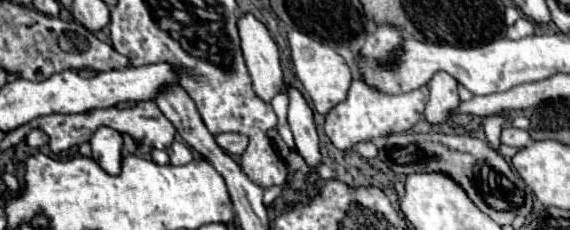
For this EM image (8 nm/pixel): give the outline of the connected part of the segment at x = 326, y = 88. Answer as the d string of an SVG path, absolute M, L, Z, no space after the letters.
M290 31L288 33L288 45L290 45L292 61L294 61L294 67L296 67L296 75L302 81L308 95L312 97L314 109L320 115L326 115L332 107L342 103L346 99L346 95L348 95L352 75L350 75L350 69L346 65L346 61L332 47L322 45L322 43L314 41L312 37L300 33L300 31Z

